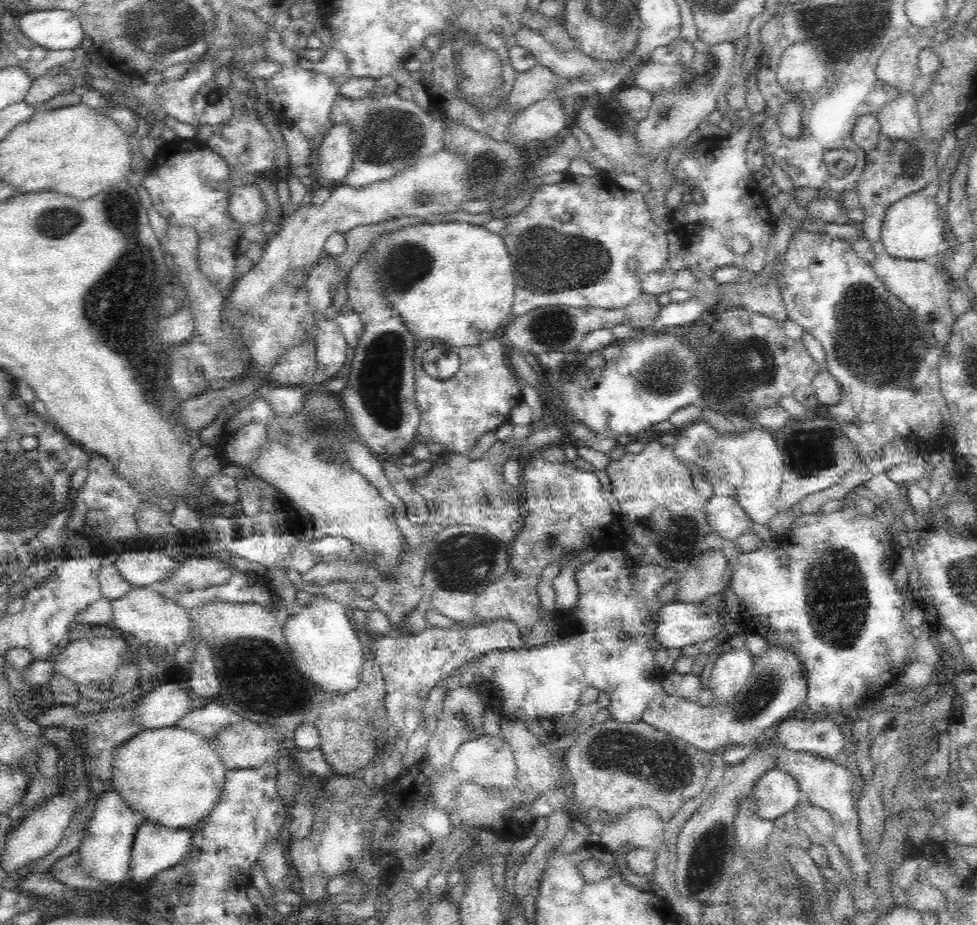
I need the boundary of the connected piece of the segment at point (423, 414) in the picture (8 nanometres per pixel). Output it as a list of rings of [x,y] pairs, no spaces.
[[[430,339],[417,340],[414,354],[415,399],[420,424],[415,440],[426,445],[439,444],[458,454],[467,454],[486,432],[496,431],[508,421],[512,410],[524,401],[522,378],[508,366],[504,346],[498,340],[457,348],[460,366],[450,378],[436,380],[422,368],[424,353],[434,345]]]

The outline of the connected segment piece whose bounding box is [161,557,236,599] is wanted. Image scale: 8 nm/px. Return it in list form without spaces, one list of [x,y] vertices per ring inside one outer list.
[[[188,558],[179,562],[167,580],[163,580],[161,593],[174,599],[178,592],[198,590],[224,584],[232,572],[236,571],[223,558]]]

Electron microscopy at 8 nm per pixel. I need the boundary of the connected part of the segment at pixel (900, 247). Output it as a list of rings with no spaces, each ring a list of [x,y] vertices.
[[[916,192],[892,204],[885,212],[880,240],[885,252],[898,259],[924,260],[926,256],[936,254],[940,243],[950,239],[945,213],[936,202],[936,198]]]

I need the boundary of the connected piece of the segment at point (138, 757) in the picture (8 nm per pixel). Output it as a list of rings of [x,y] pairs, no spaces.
[[[178,725],[161,729],[140,728],[138,734],[114,750],[112,758],[111,790],[118,791],[122,801],[129,806],[130,810],[138,814],[138,817],[141,820],[148,820],[152,824],[158,824],[159,826],[171,829],[195,828],[196,825],[206,819],[210,815],[210,812],[214,809],[214,805],[217,803],[220,796],[222,786],[224,786],[226,769],[226,765],[222,763],[222,759],[220,759],[220,756],[214,751],[214,748],[209,744],[209,741],[196,734],[196,732],[188,732],[186,729],[178,727]]]

